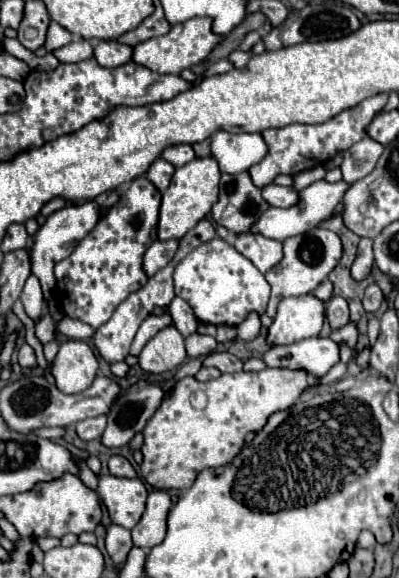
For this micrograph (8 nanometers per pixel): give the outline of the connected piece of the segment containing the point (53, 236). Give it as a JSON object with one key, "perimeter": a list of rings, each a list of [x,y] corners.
{"perimeter":[[[85,201],[81,205],[67,205],[55,213],[51,213],[45,221],[45,225],[37,231],[35,235],[35,243],[29,249],[31,251],[31,273],[37,275],[37,279],[41,281],[41,289],[45,299],[53,299],[53,291],[55,291],[55,277],[53,277],[53,265],[65,257],[71,255],[71,251],[79,245],[79,241],[83,237],[87,237],[91,233],[91,229],[97,225],[97,221],[101,219],[101,207],[97,201]]]}

